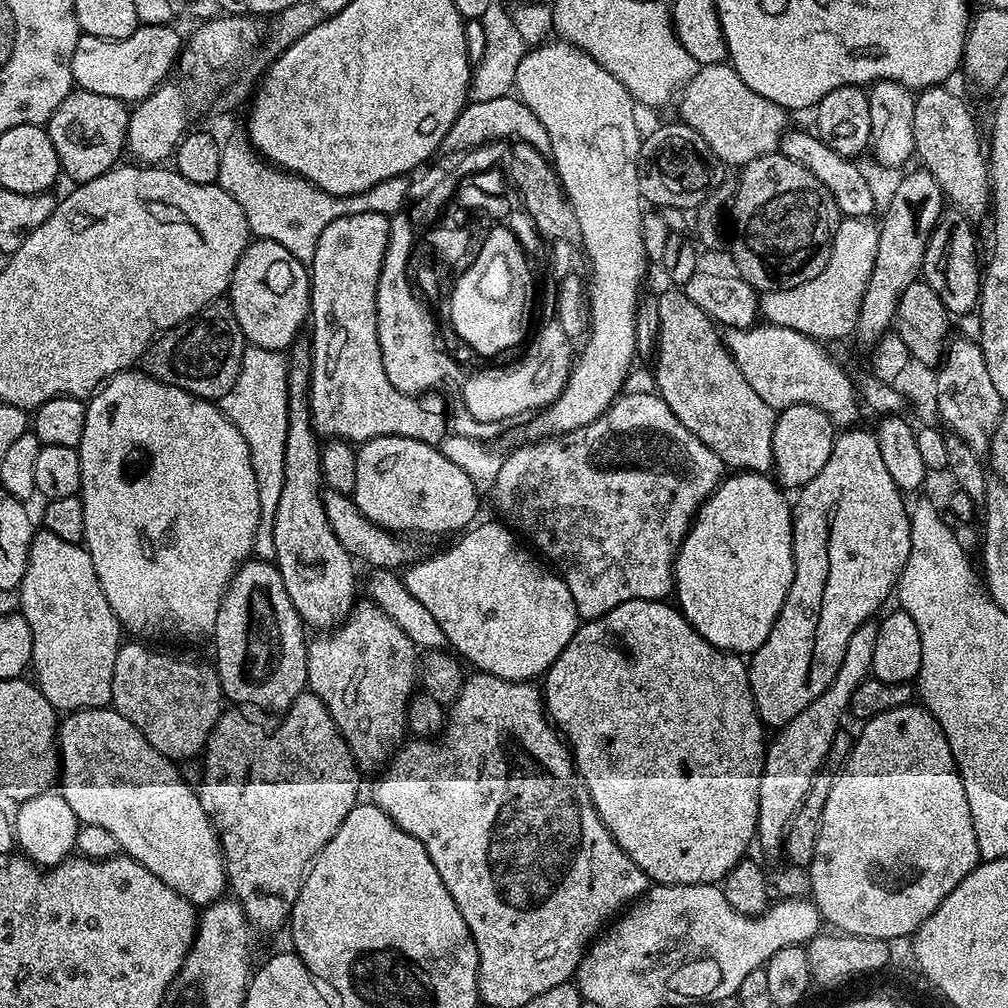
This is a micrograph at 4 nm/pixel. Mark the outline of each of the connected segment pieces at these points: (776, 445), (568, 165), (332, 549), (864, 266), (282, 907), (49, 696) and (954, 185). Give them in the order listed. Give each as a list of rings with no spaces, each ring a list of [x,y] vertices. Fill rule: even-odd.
[[[795,404],[783,409],[776,418],[774,442],[772,443],[775,479],[785,489],[799,490],[803,488],[819,474],[822,466],[826,466],[826,462],[830,458],[833,439],[834,425],[821,408]]]
[[[545,42],[525,53],[518,63],[514,88],[524,98],[540,96],[540,121],[546,126],[552,143],[550,159],[564,185],[564,193],[574,206],[574,214],[578,214],[578,226],[582,226],[582,252],[592,259],[592,288],[587,289],[591,327],[562,394],[548,408],[531,417],[532,432],[536,435],[533,437],[536,438],[555,438],[594,422],[621,395],[636,350],[636,307],[642,295],[640,279],[650,267],[648,255],[642,246],[644,212],[640,208],[642,197],[638,186],[642,132],[639,132],[640,124],[636,121],[638,105],[626,86],[618,82],[614,74],[598,66],[589,52],[574,44],[552,43]]]
[[[297,339],[290,349],[290,363],[286,368],[286,462],[284,463],[284,485],[282,495],[278,498],[278,510],[274,518],[275,565],[294,602],[294,610],[309,629],[331,630],[339,628],[351,614],[356,597],[356,572],[352,555],[344,549],[342,542],[334,534],[326,518],[324,498],[322,495],[322,477],[320,474],[321,441],[312,428],[312,411],[308,405],[308,389],[312,387],[312,346],[307,339]]]
[[[862,216],[841,219],[832,236],[830,262],[826,262],[826,270],[822,270],[818,278],[802,282],[802,286],[763,293],[759,297],[760,316],[767,323],[798,330],[821,342],[851,337],[856,331],[856,319],[866,282],[870,282],[870,270],[874,270],[879,233],[879,227],[871,219]]]
[[[305,690],[286,709],[282,719],[284,721],[273,732],[263,732],[258,725],[251,724],[246,717],[239,716],[236,712],[228,712],[228,710],[221,711],[218,722],[212,728],[212,733],[208,735],[208,743],[202,753],[202,779],[198,785],[202,810],[206,810],[212,827],[215,828],[216,838],[220,841],[220,851],[224,854],[224,874],[227,887],[230,889],[231,895],[244,907],[244,916],[257,933],[276,932],[283,924],[285,927],[289,923],[292,907],[302,890],[304,877],[308,875],[312,861],[324,849],[326,842],[330,842],[330,838],[334,838],[338,826],[342,826],[342,822],[346,822],[346,814],[350,814],[350,810],[356,807],[361,799],[359,776],[361,773],[358,771],[357,762],[352,756],[350,746],[344,741],[344,736],[336,729],[334,718],[330,718],[330,710],[326,710],[324,703],[313,692]]]
[[[46,530],[37,531],[28,548],[28,565],[18,589],[19,596],[18,611],[26,618],[32,635],[30,668],[33,673],[36,671],[34,683],[46,702],[64,714],[85,708],[109,707],[112,703],[114,658],[118,658],[122,629],[114,610],[110,610],[110,602],[106,602],[106,594],[102,594],[102,586],[88,549],[83,544],[62,542],[62,538]]]
[[[937,86],[923,89],[916,96],[914,106],[914,146],[915,155],[920,156],[923,171],[929,172],[939,188],[943,191],[945,199],[968,220],[978,222],[984,217],[991,205],[991,169],[990,160],[986,155],[986,148],[980,145],[980,132],[976,129],[976,120],[968,109],[968,104],[960,96],[955,96],[948,86]]]

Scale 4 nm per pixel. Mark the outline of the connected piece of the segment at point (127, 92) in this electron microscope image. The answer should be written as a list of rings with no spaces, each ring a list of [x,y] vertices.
[[[140,24],[130,34],[130,38],[121,40],[103,40],[97,36],[80,35],[78,46],[74,46],[74,58],[72,59],[72,82],[79,91],[93,92],[94,94],[106,94],[106,98],[118,98],[125,102],[139,102],[145,100],[147,96],[169,79],[168,72],[177,67],[178,57],[182,51],[182,36],[175,32],[175,27],[167,24],[150,26]]]

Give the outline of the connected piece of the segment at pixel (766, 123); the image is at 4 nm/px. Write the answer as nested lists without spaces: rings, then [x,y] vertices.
[[[728,62],[703,65],[679,93],[678,104],[679,100],[679,119],[706,138],[724,166],[743,166],[752,160],[773,155],[789,127],[786,109],[762,98],[762,94],[754,94],[754,90],[750,90],[750,86],[738,78]]]

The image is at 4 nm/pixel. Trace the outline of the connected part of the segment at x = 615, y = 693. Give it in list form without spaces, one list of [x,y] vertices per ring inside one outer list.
[[[631,600],[630,602],[622,602],[622,606],[614,606],[614,610],[610,610],[598,620],[583,621],[580,627],[576,629],[574,638],[570,638],[566,650],[562,650],[562,654],[558,654],[558,658],[549,666],[547,672],[544,673],[542,677],[542,695],[549,719],[552,720],[557,729],[562,733],[571,751],[572,759],[576,761],[576,771],[584,779],[584,784],[588,787],[590,798],[594,802],[594,806],[598,810],[606,830],[610,830],[614,842],[618,842],[618,846],[622,846],[622,850],[626,850],[626,854],[630,854],[632,861],[648,875],[649,881],[658,884],[719,885],[724,877],[730,874],[730,870],[734,870],[736,863],[749,855],[748,847],[751,844],[753,847],[756,840],[756,823],[758,822],[758,806],[760,805],[758,786],[764,773],[764,758],[766,755],[766,736],[764,740],[764,732],[766,733],[766,728],[760,722],[760,715],[756,713],[756,703],[752,697],[750,682],[748,681],[747,663],[737,653],[723,652],[721,648],[715,648],[713,644],[706,642],[706,638],[702,638],[702,634],[698,634],[698,630],[694,630],[694,626],[690,626],[690,622],[680,612],[679,607],[673,606],[671,603],[669,604],[664,600]]]

